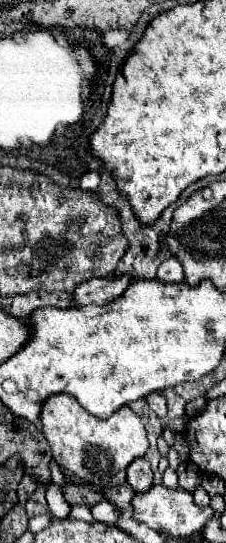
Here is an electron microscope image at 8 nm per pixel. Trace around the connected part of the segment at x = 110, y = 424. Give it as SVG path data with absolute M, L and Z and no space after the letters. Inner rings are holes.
M63 393L49 397L43 403L41 423L45 439L53 451L53 461L75 477L97 487L123 485L129 463L141 459L149 449L145 427L129 407L119 409L119 413L111 415L109 419L97 419L91 417L75 397Z

